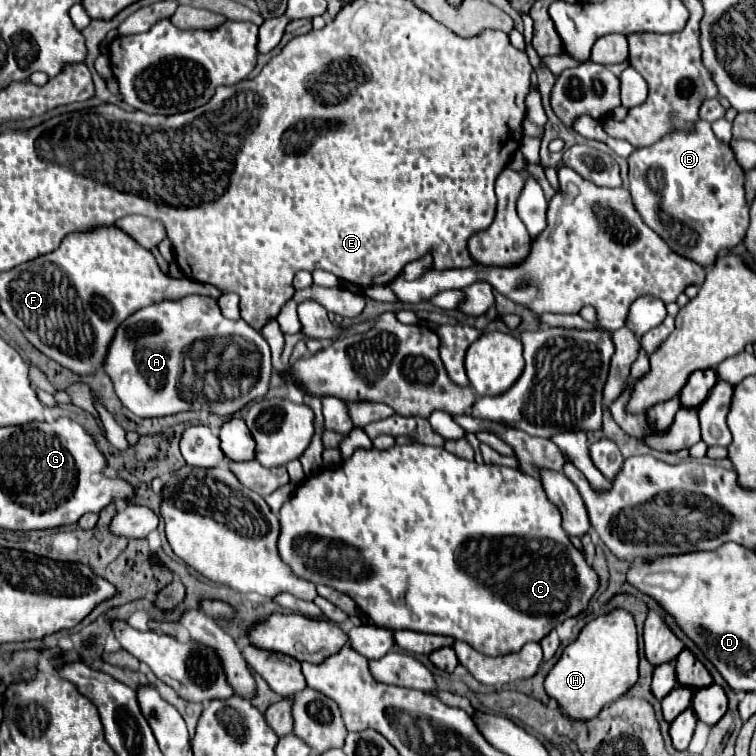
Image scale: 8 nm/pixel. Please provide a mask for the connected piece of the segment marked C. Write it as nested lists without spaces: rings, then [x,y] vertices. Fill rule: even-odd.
[[[395,444],[391,450],[375,450],[375,448],[359,448],[353,452],[351,458],[341,462],[335,468],[325,468],[319,474],[307,478],[299,488],[297,496],[283,504],[279,512],[281,534],[279,534],[279,556],[283,562],[295,572],[295,576],[313,582],[331,586],[347,596],[351,596],[357,606],[377,624],[389,630],[415,630],[427,634],[443,634],[453,636],[455,640],[465,640],[475,646],[479,652],[487,656],[503,656],[511,652],[519,652],[527,642],[539,642],[545,638],[559,622],[581,614],[587,608],[587,602],[595,594],[599,586],[599,578],[593,568],[585,562],[583,554],[569,542],[565,530],[561,528],[561,514],[557,506],[553,506],[541,486],[539,480],[523,474],[517,468],[507,466],[491,466],[491,464],[477,464],[455,454],[423,446],[423,444],[409,444],[399,446]]]

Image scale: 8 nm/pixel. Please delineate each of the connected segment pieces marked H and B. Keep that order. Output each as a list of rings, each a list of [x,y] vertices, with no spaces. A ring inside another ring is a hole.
[[[615,608],[609,614],[591,620],[579,632],[577,640],[563,650],[563,656],[559,658],[559,662],[553,666],[553,670],[545,680],[545,690],[551,698],[559,702],[563,714],[567,714],[573,720],[589,720],[597,716],[605,704],[617,700],[637,682],[637,668],[639,668],[639,644],[637,644],[637,628],[633,614],[625,608]]]
[[[703,120],[697,122],[693,132],[675,130],[653,146],[637,148],[629,156],[629,190],[643,222],[657,232],[675,254],[681,254],[699,266],[713,264],[719,250],[737,246],[745,236],[749,226],[749,204],[745,200],[743,182],[745,172],[737,164],[731,146],[719,142],[711,130],[711,124]]]

